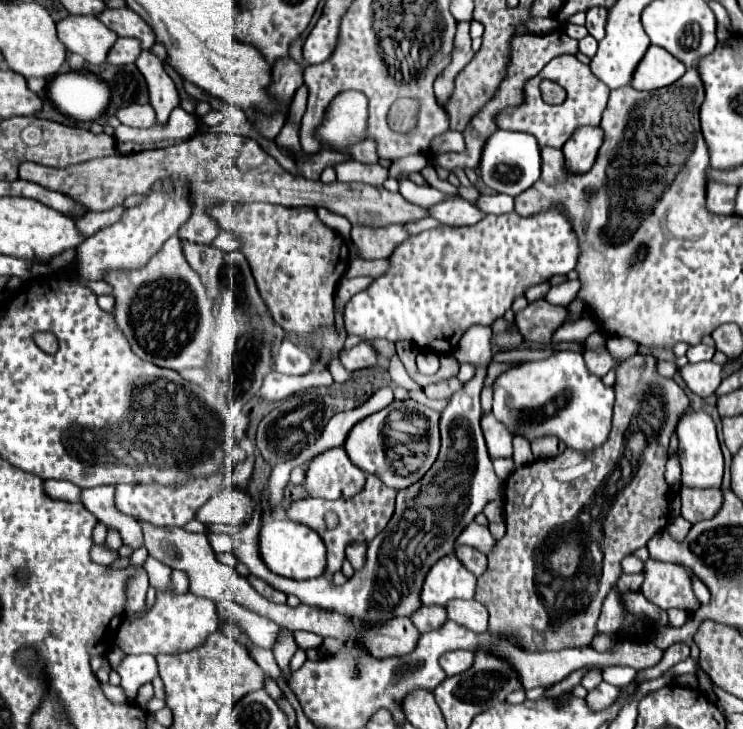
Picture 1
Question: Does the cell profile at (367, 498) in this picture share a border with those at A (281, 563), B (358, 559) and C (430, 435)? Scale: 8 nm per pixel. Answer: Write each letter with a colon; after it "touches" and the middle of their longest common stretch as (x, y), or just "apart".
A: touches (316, 534)
B: touches (350, 543)
C: touches (382, 481)

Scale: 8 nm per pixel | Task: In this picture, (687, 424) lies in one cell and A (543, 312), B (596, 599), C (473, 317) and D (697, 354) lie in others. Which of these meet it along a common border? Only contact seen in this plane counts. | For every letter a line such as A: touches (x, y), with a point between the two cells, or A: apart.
A: apart
B: touches (679, 420)
C: apart
D: apart

